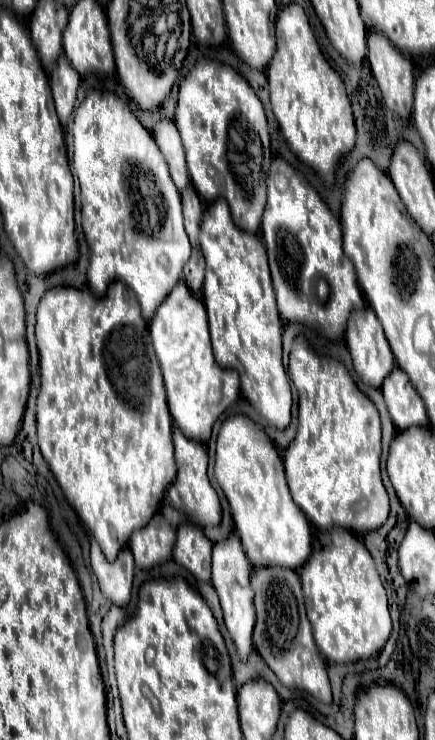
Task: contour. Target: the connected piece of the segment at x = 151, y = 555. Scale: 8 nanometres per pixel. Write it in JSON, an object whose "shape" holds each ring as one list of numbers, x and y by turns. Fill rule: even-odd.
{"shape":[[157,512,145,528,133,532,129,548,135,556,135,566,149,570,171,558,173,544,175,544,175,530,161,516,161,512]]}

